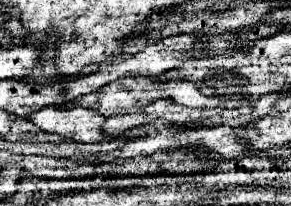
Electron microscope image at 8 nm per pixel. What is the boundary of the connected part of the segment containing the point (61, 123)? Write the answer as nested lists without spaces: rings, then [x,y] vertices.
[[[45,107],[29,119],[45,133],[57,133],[65,139],[79,141],[79,143],[97,143],[105,139],[103,123],[105,117],[97,111],[89,111],[83,107],[75,109],[59,109],[59,107]]]

